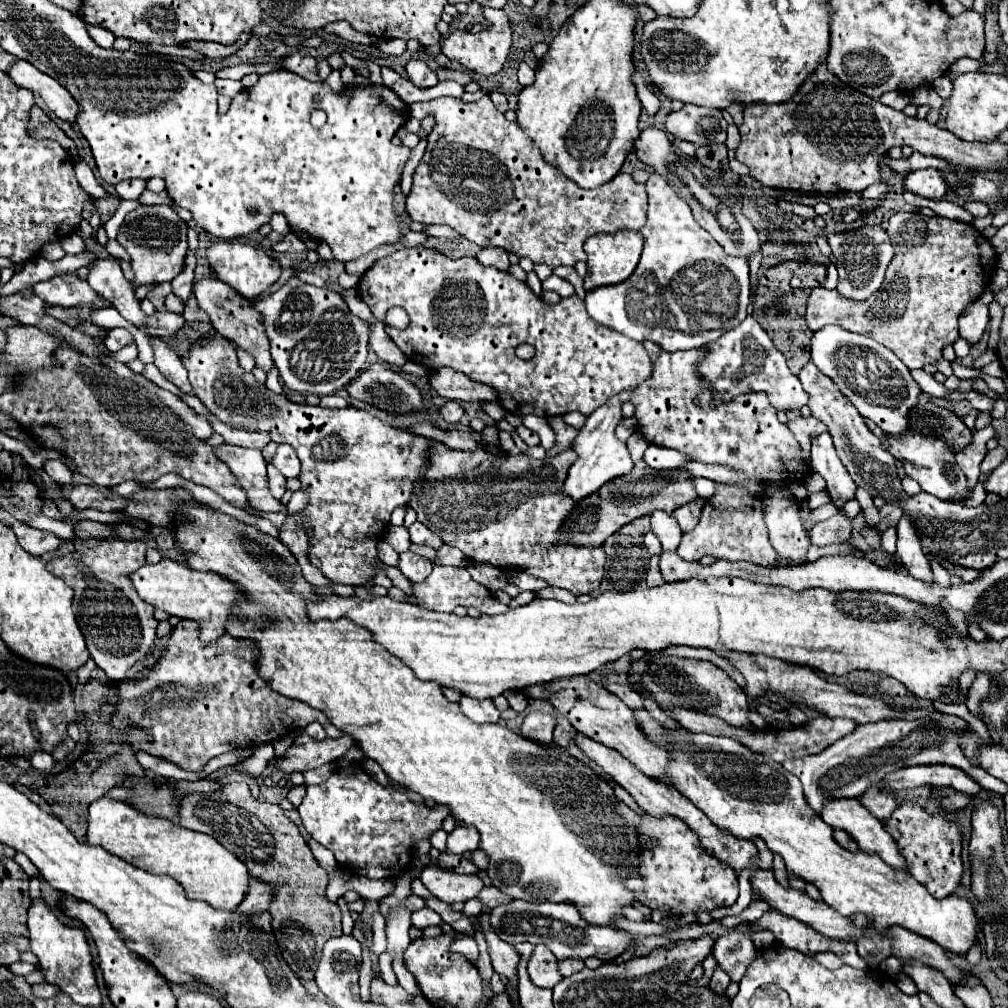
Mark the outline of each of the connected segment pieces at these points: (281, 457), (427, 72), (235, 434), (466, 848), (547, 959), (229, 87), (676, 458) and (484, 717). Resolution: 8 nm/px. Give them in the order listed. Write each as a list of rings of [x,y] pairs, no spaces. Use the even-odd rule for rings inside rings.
[[[280,444],[276,450],[276,456],[272,458],[272,464],[286,476],[286,478],[298,478],[300,474],[300,460],[290,448],[290,444]]]
[[[410,58],[406,64],[406,74],[410,78],[412,84],[420,86],[420,88],[430,88],[438,84],[438,76],[434,70],[428,68],[428,64],[420,58]]]
[[[212,416],[212,428],[222,434],[222,438],[232,444],[232,446],[246,446],[246,448],[264,448],[268,442],[270,442],[270,434],[268,432],[248,432],[248,430],[236,430],[236,428],[230,428],[226,424],[222,424],[220,420],[216,420]]]
[[[456,826],[456,828],[448,834],[446,852],[448,852],[448,854],[456,854],[456,856],[462,856],[464,852],[474,852],[474,850],[478,848],[478,840],[480,840],[480,834],[478,834],[474,828]]]
[[[536,944],[528,960],[528,974],[530,980],[540,988],[554,988],[564,978],[558,970],[556,956],[544,944]]]
[[[216,80],[214,82],[216,84],[216,88],[218,88],[218,92],[220,94],[226,94],[226,96],[230,96],[230,98],[234,98],[244,86],[242,86],[242,82],[236,82],[236,80]]]
[[[650,444],[644,453],[643,460],[653,470],[668,470],[668,468],[678,468],[682,462],[686,462],[690,458],[680,452]]]
[[[462,696],[460,708],[470,720],[474,720],[478,724],[484,724],[484,722],[494,724],[500,720],[500,712],[494,708],[492,700],[474,700],[470,696]]]

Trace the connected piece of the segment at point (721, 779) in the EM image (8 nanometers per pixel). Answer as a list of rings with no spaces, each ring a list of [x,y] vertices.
[[[646,710],[634,714],[650,740],[656,740],[670,752],[672,762],[668,776],[678,792],[690,798],[696,808],[718,824],[718,828],[724,828],[738,838],[762,838],[772,852],[778,852],[784,858],[788,874],[798,874],[804,880],[814,882],[822,900],[842,916],[864,912],[872,918],[870,924],[878,932],[898,924],[956,954],[966,954],[976,942],[978,920],[966,898],[946,896],[936,900],[922,884],[892,870],[878,856],[840,848],[832,838],[832,828],[810,812],[800,780],[786,772],[782,764],[764,760],[760,754],[750,752],[732,738],[692,734],[688,730],[672,732]]]

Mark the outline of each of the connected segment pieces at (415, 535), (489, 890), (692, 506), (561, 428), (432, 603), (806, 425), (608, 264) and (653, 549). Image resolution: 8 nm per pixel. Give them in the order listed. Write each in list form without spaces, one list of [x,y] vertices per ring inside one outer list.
[[[414,522],[408,530],[410,530],[410,540],[414,544],[426,544],[426,546],[432,546],[432,548],[440,548],[442,546],[442,540],[420,522]]]
[[[484,886],[482,888],[482,892],[480,892],[480,896],[476,896],[480,902],[482,902],[482,906],[484,908],[492,908],[492,904],[506,904],[506,902],[510,902],[512,898],[508,898],[506,894],[502,894],[498,888],[494,888],[494,886]]]
[[[694,498],[694,500],[690,500],[688,504],[684,504],[684,506],[680,506],[680,508],[676,508],[676,510],[672,512],[672,516],[678,520],[682,532],[694,528],[694,524],[698,522],[698,516],[700,516],[702,506],[704,506],[704,500],[702,500],[702,498]]]
[[[552,416],[552,418],[550,418],[550,426],[552,426],[552,430],[556,432],[556,446],[548,450],[548,456],[554,456],[556,452],[562,452],[562,450],[570,448],[570,442],[572,442],[572,438],[576,436],[578,430],[572,428],[572,426],[568,426],[562,416]]]
[[[436,564],[432,568],[432,574],[422,584],[412,584],[412,598],[418,606],[428,610],[440,610],[440,612],[452,612],[456,606],[474,606],[478,610],[484,610],[486,614],[500,614],[502,610],[508,610],[506,604],[498,602],[494,594],[482,594],[488,592],[482,584],[472,580],[466,568],[458,566],[440,566]]]
[[[796,418],[796,420],[788,420],[788,428],[792,430],[792,434],[796,436],[796,440],[802,444],[804,450],[810,450],[810,440],[812,436],[818,436],[822,432],[826,432],[826,424],[818,422],[816,418]]]
[[[616,232],[616,234],[596,234],[590,236],[584,242],[584,252],[588,254],[588,274],[584,278],[584,288],[586,290],[594,290],[600,286],[612,286],[612,284],[620,284],[624,280],[628,280],[628,276],[634,272],[634,268],[638,266],[640,260],[640,252],[642,252],[642,236],[638,232]]]
[[[649,531],[644,535],[644,545],[646,546],[650,556],[659,556],[662,554],[661,543],[652,531]]]

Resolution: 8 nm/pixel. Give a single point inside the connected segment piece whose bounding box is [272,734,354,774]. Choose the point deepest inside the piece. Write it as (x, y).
(305, 753)

